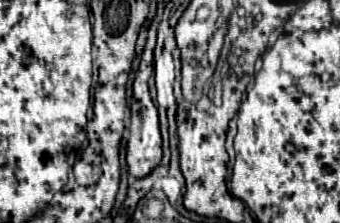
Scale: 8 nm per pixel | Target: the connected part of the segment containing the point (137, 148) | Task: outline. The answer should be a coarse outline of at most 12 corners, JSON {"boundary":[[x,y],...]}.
{"boundary":[[152,48],[132,86],[128,172],[148,176],[162,160],[150,96]]}

